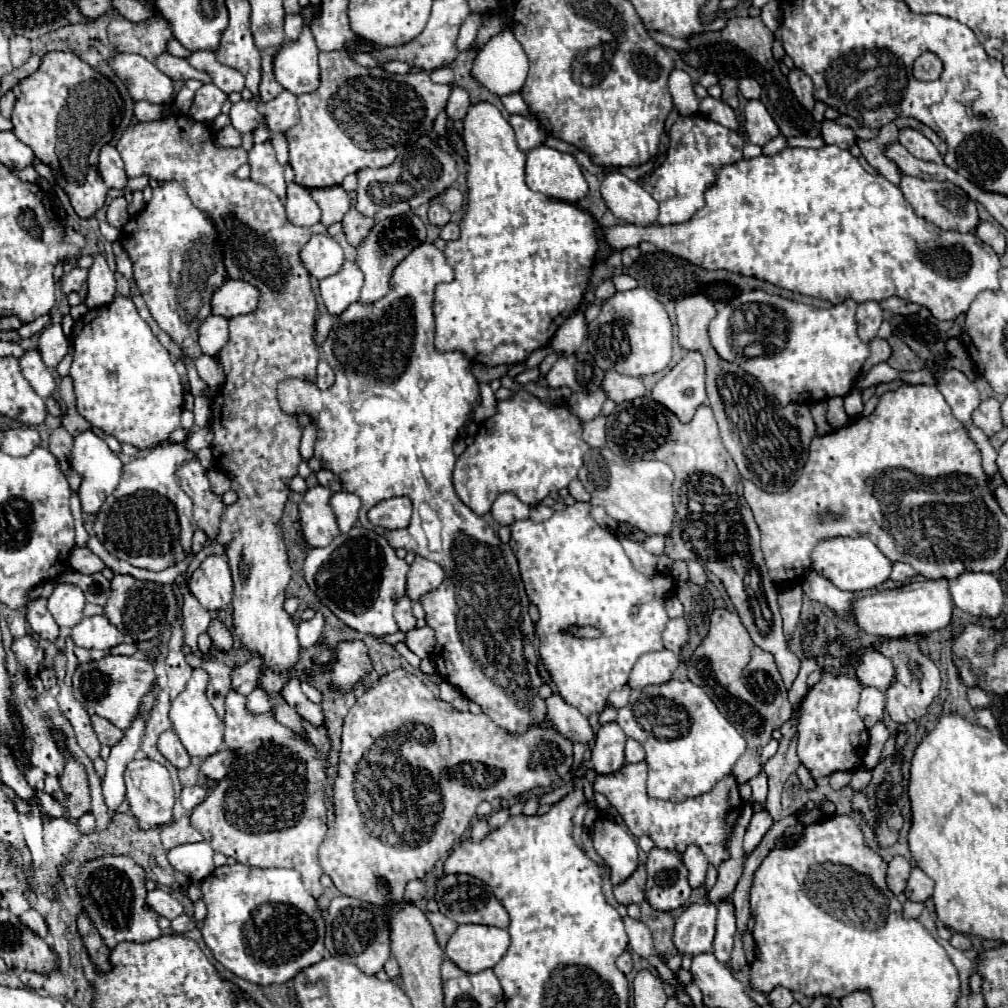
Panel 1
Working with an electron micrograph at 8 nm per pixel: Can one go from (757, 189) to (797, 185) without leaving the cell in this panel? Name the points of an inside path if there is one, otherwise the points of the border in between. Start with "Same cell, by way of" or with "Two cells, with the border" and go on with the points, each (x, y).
Same cell, by way of (798, 191)

